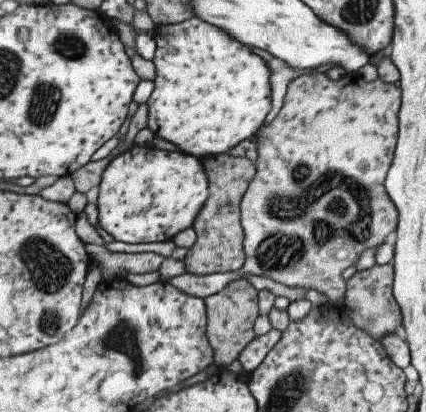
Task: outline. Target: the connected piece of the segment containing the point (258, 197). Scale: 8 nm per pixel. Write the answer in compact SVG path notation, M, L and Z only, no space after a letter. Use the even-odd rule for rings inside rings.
M357 71L346 72L341 80L332 81L327 76L326 72L322 74L316 73L311 78L304 78L302 75L294 77L293 81L287 88L287 95L285 95L285 103L283 103L283 109L277 113L277 117L267 125L263 127L259 133L257 133L257 149L258 158L256 162L256 172L254 179L251 180L246 194L242 197L240 203L241 210L241 225L244 229L244 254L246 255L246 261L243 267L231 274L209 274L209 275L195 275L194 273L184 272L169 279L169 284L173 287L183 291L183 293L205 298L219 293L223 290L231 280L235 280L245 272L253 275L261 275L261 277L270 277L273 281L281 283L290 288L303 288L307 290L317 290L321 294L326 294L330 302L343 301L346 293L346 281L341 277L341 273L347 267L351 267L353 263L359 264L359 256L362 251L381 245L385 238L396 231L398 211L395 204L391 201L391 198L386 192L384 181L391 167L396 143L398 140L398 113L400 105L402 104L402 93L400 87L395 87L393 83L385 83L380 78L376 81L364 81ZM309 165L317 165L317 169L321 169L321 173L317 173L317 177L313 177L311 173L307 177L303 177L301 181L297 181L297 167L309 167Z

